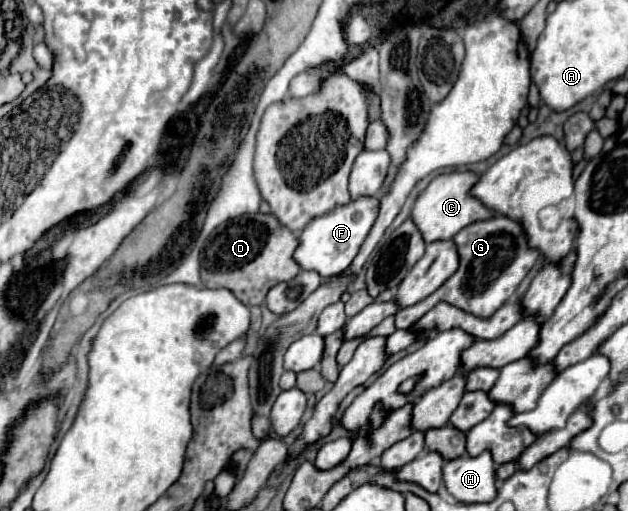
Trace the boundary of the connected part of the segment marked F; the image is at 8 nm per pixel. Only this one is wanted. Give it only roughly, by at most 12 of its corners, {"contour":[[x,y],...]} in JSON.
{"contour":[[350,200],[314,218],[294,252],[304,270],[344,272],[372,230],[380,200]]}

